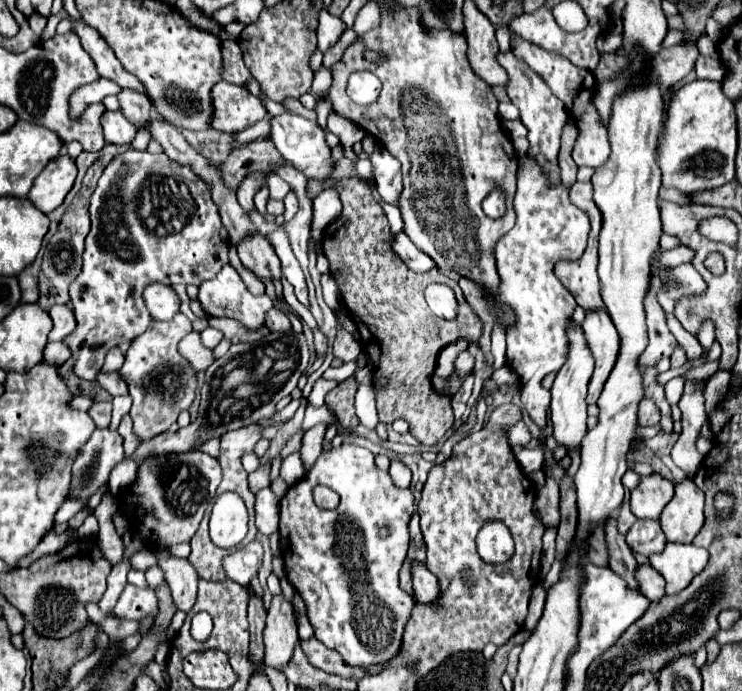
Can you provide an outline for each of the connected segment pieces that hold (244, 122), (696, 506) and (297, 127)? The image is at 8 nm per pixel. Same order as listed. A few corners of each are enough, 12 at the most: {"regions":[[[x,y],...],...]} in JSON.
{"regions":[[[220,81],[212,127],[242,131],[268,115],[260,97]],[[692,479],[660,515],[668,541],[692,543],[704,525],[704,493]],[[280,115],[276,149],[308,179],[336,169],[326,133],[300,115]]]}

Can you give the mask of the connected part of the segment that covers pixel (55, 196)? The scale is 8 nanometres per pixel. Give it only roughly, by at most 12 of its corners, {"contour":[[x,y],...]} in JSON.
{"contour":[[52,159],[28,193],[42,213],[62,205],[76,179],[74,159]]}

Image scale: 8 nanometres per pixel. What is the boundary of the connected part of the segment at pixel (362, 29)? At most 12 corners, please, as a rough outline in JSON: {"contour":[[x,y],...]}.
{"contour":[[366,3],[358,11],[352,29],[358,35],[380,25],[380,9]]}

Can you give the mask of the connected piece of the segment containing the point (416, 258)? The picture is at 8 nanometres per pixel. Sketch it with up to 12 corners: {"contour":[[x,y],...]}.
{"contour":[[394,233],[394,251],[410,269],[428,271],[432,259],[410,241]]}

